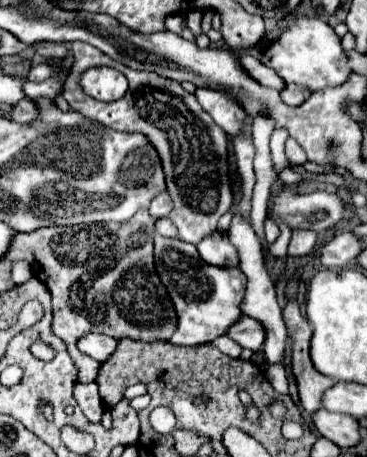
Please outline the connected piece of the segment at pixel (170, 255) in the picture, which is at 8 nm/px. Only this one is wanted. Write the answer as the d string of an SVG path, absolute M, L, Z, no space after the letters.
M156 236L154 244L156 244L156 248L154 248L156 270L158 270L162 284L168 288L168 294L176 306L176 316L178 316L178 330L170 338L170 342L176 346L198 346L198 344L210 342L218 336L224 336L226 330L234 322L238 322L238 318L242 318L240 304L242 304L244 292L246 292L246 276L236 268L218 268L218 266L210 266L210 264L202 262L194 244L186 244L182 240L172 240L172 238L164 238L164 236Z

